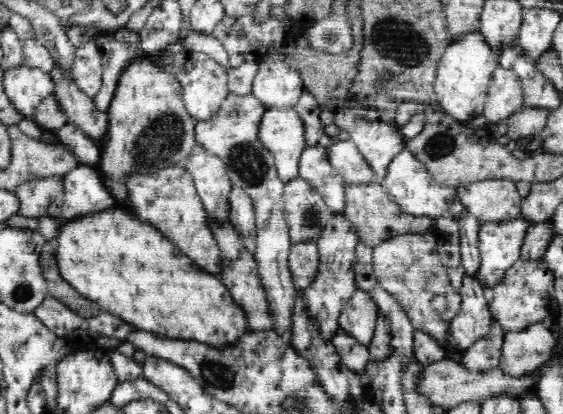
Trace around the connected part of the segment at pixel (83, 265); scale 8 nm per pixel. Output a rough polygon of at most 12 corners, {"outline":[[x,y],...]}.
{"outline":[[122,206],[72,222],[62,276],[140,330],[253,332],[218,276]]}

